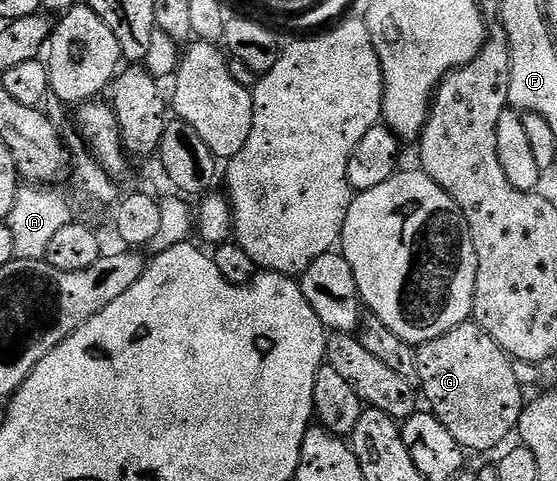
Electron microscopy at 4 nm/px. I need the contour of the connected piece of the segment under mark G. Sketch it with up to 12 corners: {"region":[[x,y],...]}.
{"region":[[467,323],[417,346],[429,412],[463,450],[518,428],[515,362]]}

